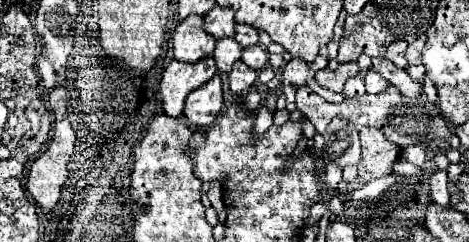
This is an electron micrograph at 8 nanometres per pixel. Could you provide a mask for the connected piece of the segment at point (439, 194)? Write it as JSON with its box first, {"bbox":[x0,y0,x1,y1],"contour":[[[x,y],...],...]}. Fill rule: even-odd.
{"bbox":[430,169,450,207],"contour":[[[436,169],[432,175],[430,175],[430,197],[434,203],[442,205],[442,207],[450,207],[450,195],[446,191],[446,183],[448,183],[448,177],[446,177],[446,171],[440,171]]]}

